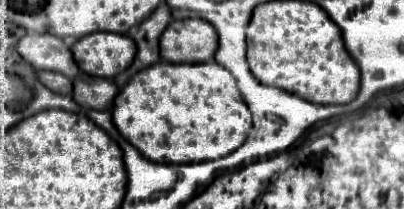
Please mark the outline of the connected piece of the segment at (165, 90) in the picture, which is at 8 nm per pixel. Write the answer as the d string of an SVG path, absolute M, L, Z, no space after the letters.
M160 61L152 67L146 67L138 71L114 97L112 105L112 121L120 135L140 149L144 157L150 161L168 161L168 163L196 163L196 161L210 161L224 157L232 151L236 151L240 145L248 147L251 141L258 141L256 135L258 129L262 129L260 123L262 117L252 117L248 111L248 105L244 105L244 99L240 91L236 89L236 79L232 73L228 73L218 63L168 63Z

